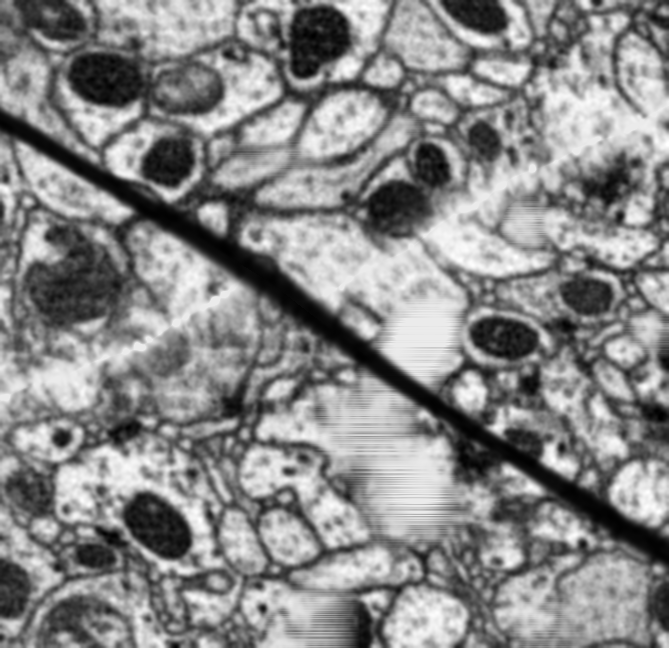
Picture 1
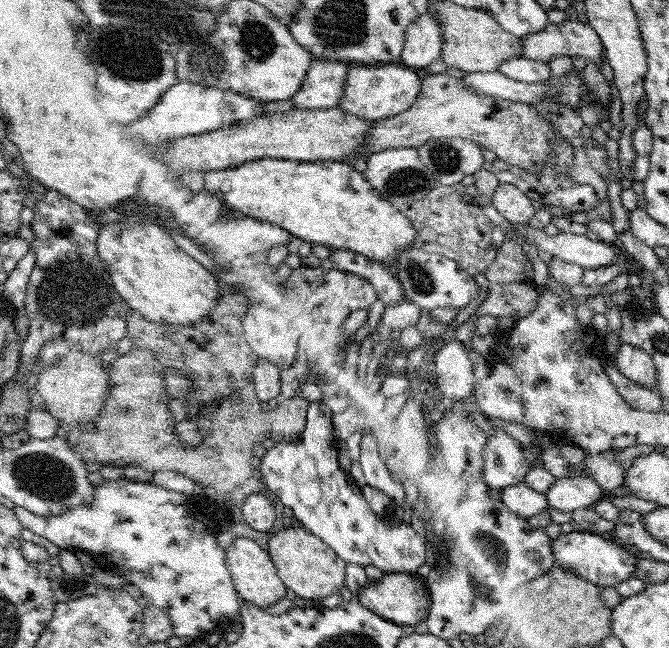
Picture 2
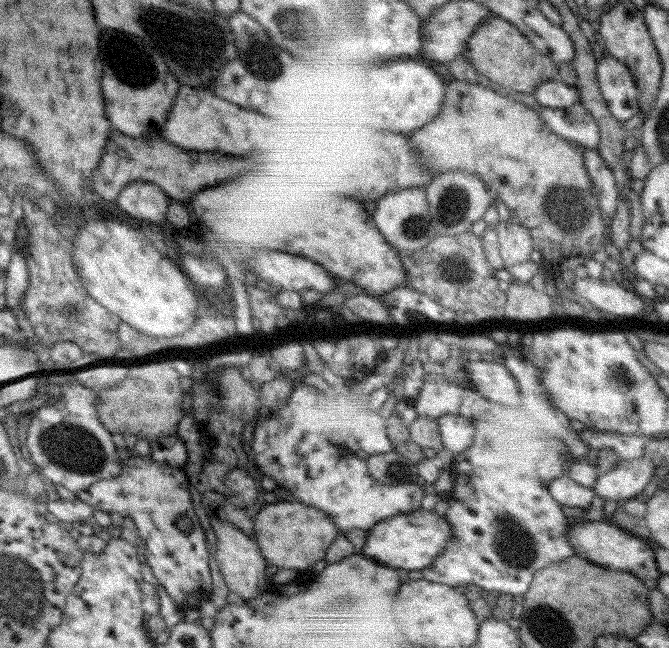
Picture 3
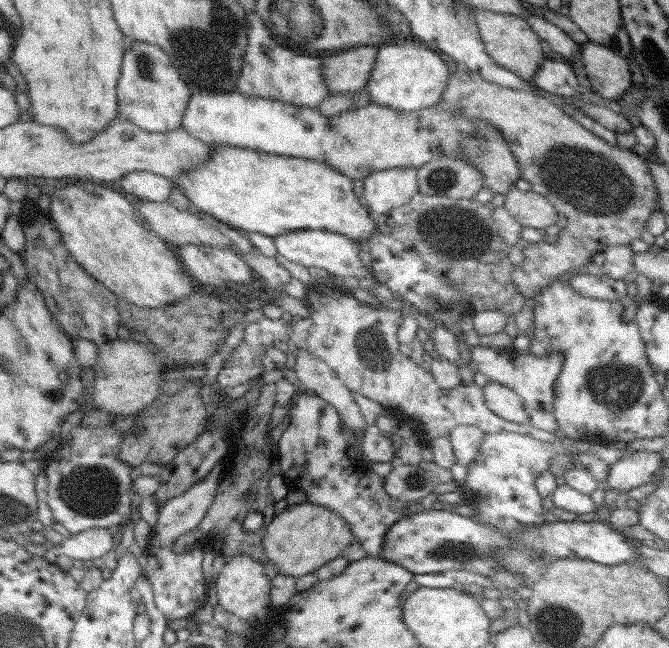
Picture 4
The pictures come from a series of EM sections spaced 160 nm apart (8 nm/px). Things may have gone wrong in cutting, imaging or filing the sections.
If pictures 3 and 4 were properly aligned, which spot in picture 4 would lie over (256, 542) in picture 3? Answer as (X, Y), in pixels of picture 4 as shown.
(256, 555)

